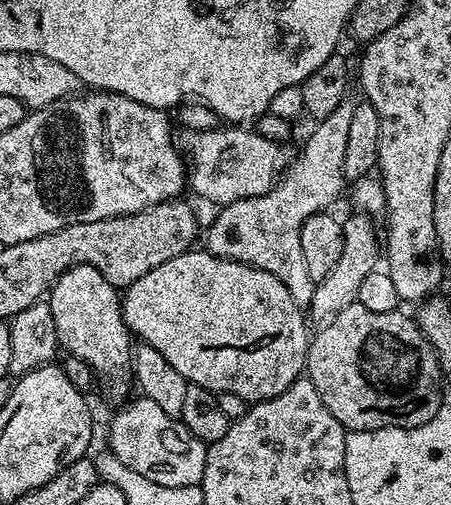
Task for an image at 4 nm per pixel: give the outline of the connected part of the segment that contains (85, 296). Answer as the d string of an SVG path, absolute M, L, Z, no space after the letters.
M73 265L58 276L53 289L48 294L52 319L56 319L58 344L69 356L88 363L100 378L100 385L106 388L110 397L122 397L132 389L132 334L122 317L122 303L119 290L96 267Z

